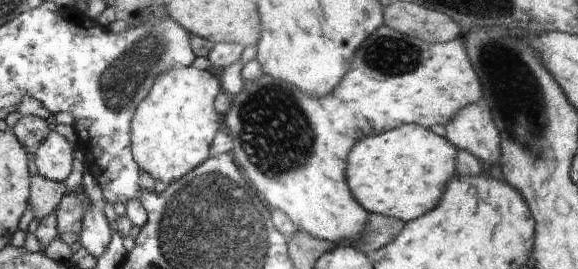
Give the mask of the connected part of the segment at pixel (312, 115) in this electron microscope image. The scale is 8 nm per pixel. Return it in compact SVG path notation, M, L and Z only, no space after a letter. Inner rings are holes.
M379 26L354 52L350 70L342 82L326 96L310 96L288 84L286 80L262 73L258 80L243 80L242 90L232 95L232 106L222 116L225 130L232 136L231 158L256 186L265 204L282 210L295 226L310 236L340 245L353 245L368 224L368 212L352 196L346 182L346 160L356 140L398 128L402 124L417 124L424 128L448 124L466 106L480 105L484 92L470 64L462 39L444 44L428 44L423 40Z

